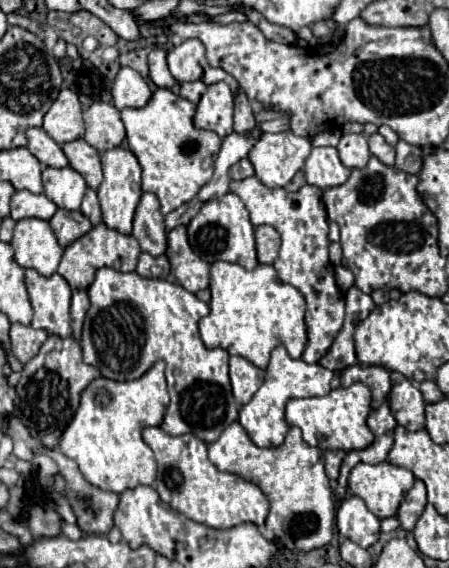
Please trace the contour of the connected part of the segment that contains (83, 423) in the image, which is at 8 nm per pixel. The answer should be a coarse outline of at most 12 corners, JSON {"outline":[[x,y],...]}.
{"outline":[[162,362],[82,392],[60,452],[102,490],[152,486]]}

